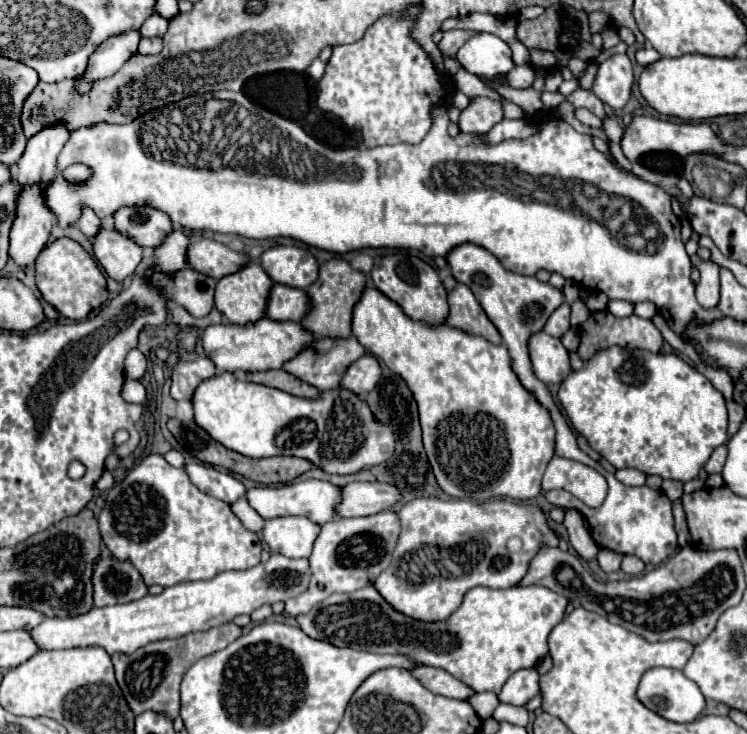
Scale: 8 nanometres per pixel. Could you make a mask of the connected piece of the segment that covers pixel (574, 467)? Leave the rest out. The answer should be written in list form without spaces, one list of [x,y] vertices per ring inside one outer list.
[[[554,455],[542,477],[542,489],[564,489],[589,507],[597,508],[604,501],[608,485],[592,467]]]

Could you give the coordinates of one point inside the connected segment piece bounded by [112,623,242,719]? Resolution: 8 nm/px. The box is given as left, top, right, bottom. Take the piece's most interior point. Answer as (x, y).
(150, 677)

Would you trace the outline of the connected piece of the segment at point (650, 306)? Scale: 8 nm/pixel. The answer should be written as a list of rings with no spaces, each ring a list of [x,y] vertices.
[[[636,303],[634,305],[634,315],[642,317],[642,319],[652,319],[656,315],[656,305],[654,303]]]

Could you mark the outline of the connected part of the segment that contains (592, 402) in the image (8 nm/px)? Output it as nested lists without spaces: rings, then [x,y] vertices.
[[[626,347],[600,349],[580,371],[570,371],[570,375],[560,383],[558,399],[574,431],[584,435],[590,447],[616,469],[634,467],[646,475],[686,483],[698,477],[712,451],[728,441],[728,413],[722,393],[716,391],[702,373],[674,353],[664,355]]]

